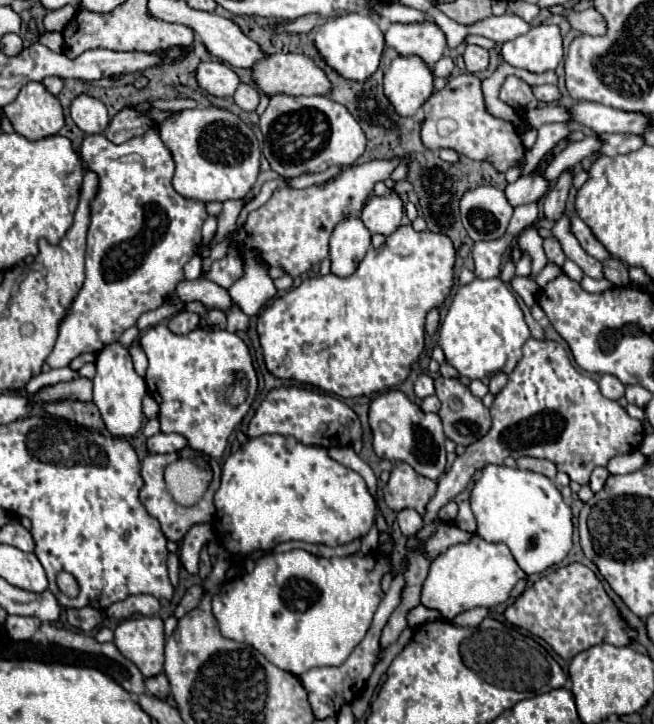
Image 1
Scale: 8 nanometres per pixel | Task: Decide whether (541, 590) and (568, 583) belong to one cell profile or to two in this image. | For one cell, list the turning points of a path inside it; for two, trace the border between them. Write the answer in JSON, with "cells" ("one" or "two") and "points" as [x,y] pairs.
{"cells":"one","points":[[557,599]]}

